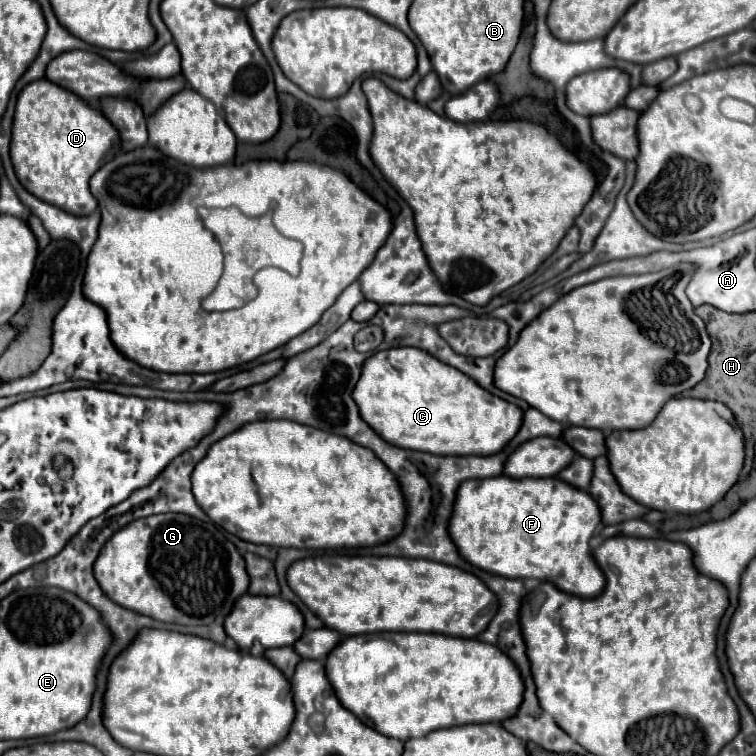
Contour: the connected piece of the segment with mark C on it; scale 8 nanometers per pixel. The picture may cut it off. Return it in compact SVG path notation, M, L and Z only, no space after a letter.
M417 347L377 351L363 365L355 401L363 419L389 443L437 455L493 455L521 429L523 411L479 387L459 369Z

